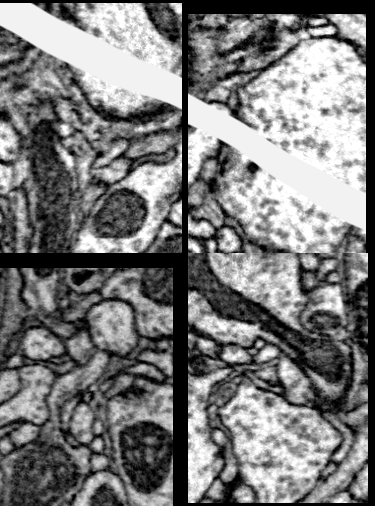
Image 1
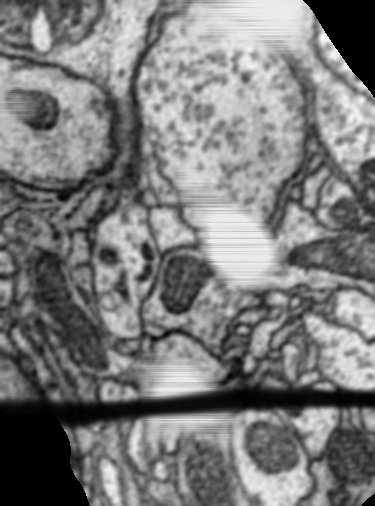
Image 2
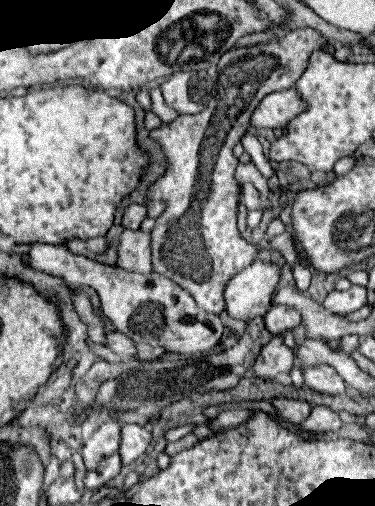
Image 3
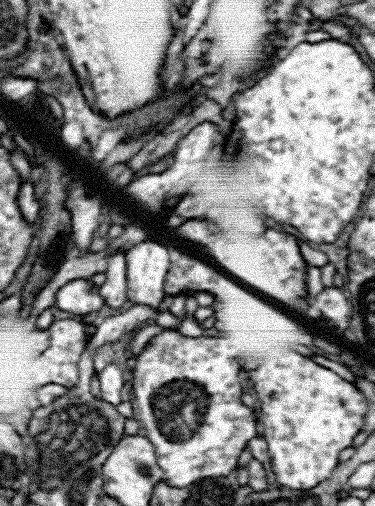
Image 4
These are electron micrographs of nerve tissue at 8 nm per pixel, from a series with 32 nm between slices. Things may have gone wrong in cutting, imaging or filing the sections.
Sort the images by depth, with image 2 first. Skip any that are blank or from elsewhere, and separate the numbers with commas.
2, 3, 1, 4

